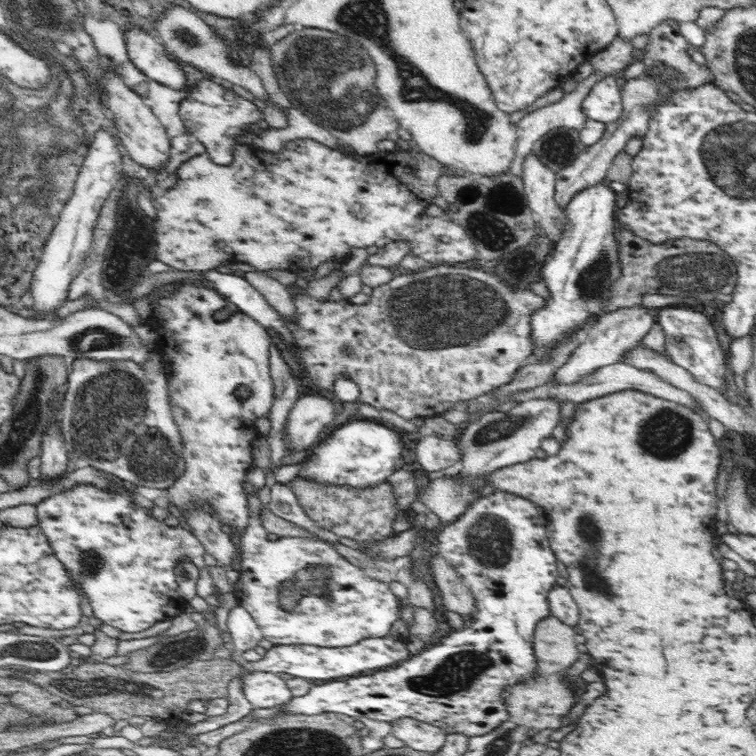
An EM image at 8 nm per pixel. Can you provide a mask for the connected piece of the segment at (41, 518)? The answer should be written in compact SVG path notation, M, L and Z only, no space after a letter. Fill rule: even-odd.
M76 484L64 492L56 490L35 507L38 526L44 531L57 559L81 586L96 618L123 632L142 632L159 620L185 612L188 601L180 596L175 568L187 562L199 569L207 566L204 562L206 549L188 530L180 525L170 527L163 521L157 521L128 496L91 484Z

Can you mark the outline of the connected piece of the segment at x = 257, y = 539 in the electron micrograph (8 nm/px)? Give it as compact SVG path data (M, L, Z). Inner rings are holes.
M252 496L249 499L249 510L251 517L249 518L248 526L245 528L245 533L240 538L240 550L241 550L241 564L240 564L240 576L239 580L235 583L236 591L238 595L239 604L244 607L251 615L254 621L258 623L260 631L262 631L263 638L269 640L274 645L303 645L310 644L317 647L345 647L352 646L359 642L359 640L367 639L370 637L385 637L390 632L392 624L399 618L399 602L397 596L391 591L389 583L380 581L374 577L374 574L355 566L352 563L348 563L338 551L333 547L332 543L313 538L290 537L279 538L277 540L269 540L267 536L267 530L262 526L260 521L260 510L262 509L262 503L254 499Z

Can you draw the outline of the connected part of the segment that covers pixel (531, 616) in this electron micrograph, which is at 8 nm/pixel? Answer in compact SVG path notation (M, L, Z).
M498 490L485 497L478 497L469 504L467 511L456 520L440 527L438 551L442 559L451 564L461 579L471 588L474 595L476 613L468 620L465 628L453 630L442 637L440 642L423 649L417 655L396 666L374 671L373 676L356 675L345 681L317 682L310 684L304 696L293 696L286 704L253 709L244 718L221 726L212 732L197 734L186 742L200 750L216 747L222 740L244 732L268 718L282 714L304 714L312 716L322 713L337 713L353 719L371 718L384 722L394 722L404 716L442 728L447 735L462 733L467 737L482 736L496 730L504 720L509 719L503 692L516 683L525 683L535 677L537 671L533 648L536 624L551 615L548 592L556 584L558 564L547 537L547 527L542 524L538 505L520 495Z

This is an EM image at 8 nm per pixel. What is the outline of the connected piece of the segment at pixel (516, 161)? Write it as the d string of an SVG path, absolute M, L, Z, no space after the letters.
M554 102L538 108L522 117L516 126L516 143L512 164L508 173L522 177L524 158L533 152L534 143L550 130L568 127L575 131L584 128L586 115L582 111L582 102Z

